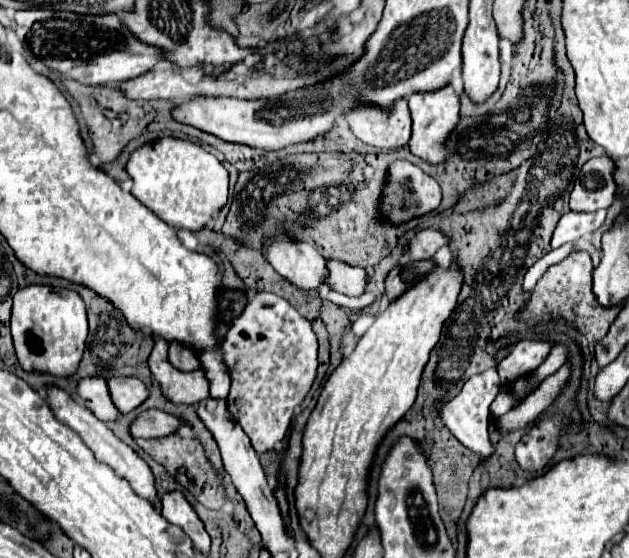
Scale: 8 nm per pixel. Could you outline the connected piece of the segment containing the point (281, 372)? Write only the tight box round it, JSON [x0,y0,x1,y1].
[224,292,316,454]

